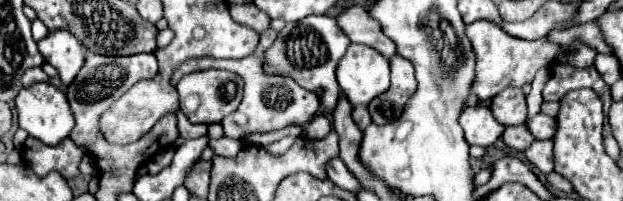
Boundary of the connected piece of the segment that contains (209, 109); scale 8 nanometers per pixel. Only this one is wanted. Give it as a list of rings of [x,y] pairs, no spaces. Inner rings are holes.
[[[203,70],[187,74],[179,80],[177,92],[181,98],[181,112],[189,118],[189,122],[203,122],[213,124],[221,122],[227,114],[231,114],[239,106],[239,94],[243,90],[243,80],[235,72],[229,70]],[[227,84],[235,84],[235,92],[227,92]]]

